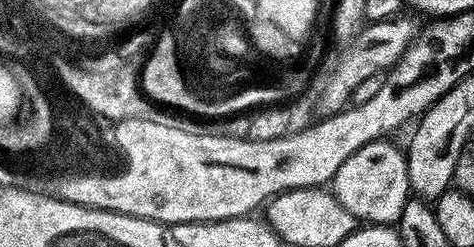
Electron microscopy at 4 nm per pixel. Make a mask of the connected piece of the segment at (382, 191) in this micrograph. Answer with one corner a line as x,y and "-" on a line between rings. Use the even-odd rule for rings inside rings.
387,138
376,139
362,145
337,169
330,190
342,209
348,209
357,221
368,225
396,225
402,217
402,209
410,198
408,182
408,156

